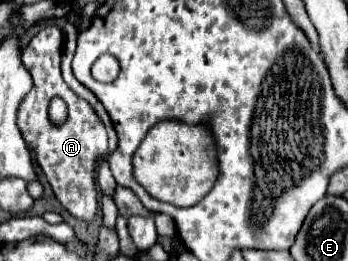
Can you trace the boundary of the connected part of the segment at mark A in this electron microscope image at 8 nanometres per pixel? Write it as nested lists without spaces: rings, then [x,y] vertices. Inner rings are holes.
[[[55,25],[42,28],[28,47],[22,51],[22,65],[32,75],[32,89],[22,99],[18,111],[18,127],[26,139],[26,143],[36,151],[38,165],[48,177],[58,201],[78,219],[92,221],[98,211],[98,191],[96,191],[96,161],[100,161],[108,151],[108,137],[104,123],[96,115],[96,111],[88,105],[88,101],[80,99],[62,79],[60,73],[62,57],[63,32]],[[54,97],[66,101],[68,115],[66,121],[54,125],[48,117],[48,105]]]

